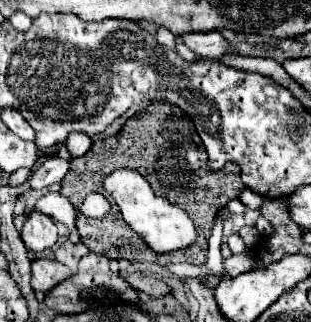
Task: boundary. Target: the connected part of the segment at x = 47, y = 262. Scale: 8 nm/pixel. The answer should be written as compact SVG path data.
M35 258L31 262L31 288L49 292L59 282L67 280L71 270L53 258Z

